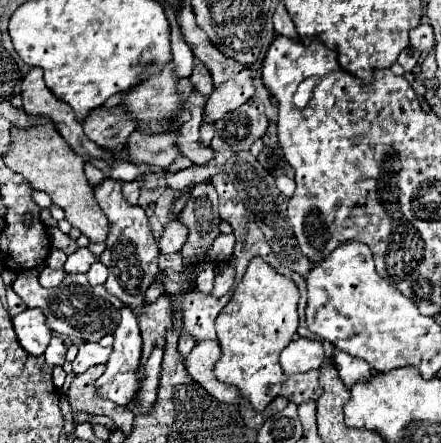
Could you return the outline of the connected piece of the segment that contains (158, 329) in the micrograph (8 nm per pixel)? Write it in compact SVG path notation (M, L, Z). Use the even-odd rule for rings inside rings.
M163 291L157 301L143 305L139 313L139 327L143 337L143 351L141 351L141 365L147 363L151 351L157 347L157 339L165 337L173 323L173 311L171 311L171 295Z

